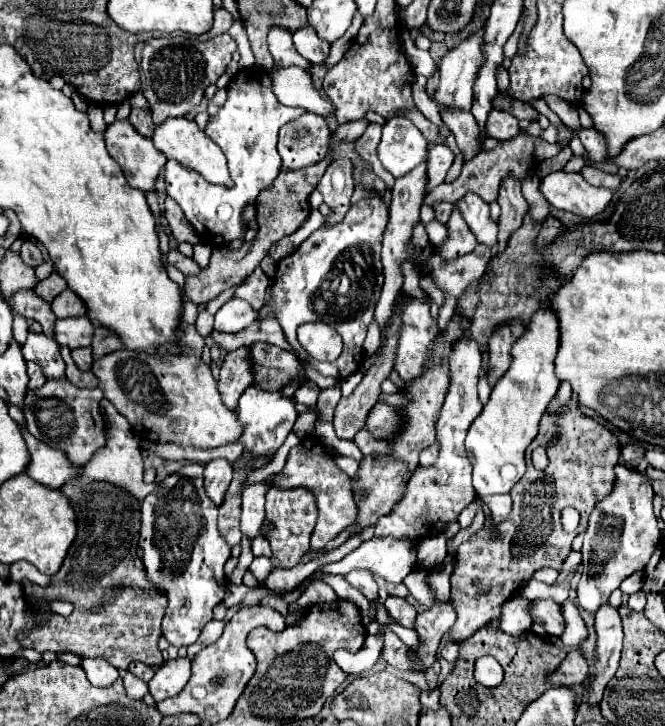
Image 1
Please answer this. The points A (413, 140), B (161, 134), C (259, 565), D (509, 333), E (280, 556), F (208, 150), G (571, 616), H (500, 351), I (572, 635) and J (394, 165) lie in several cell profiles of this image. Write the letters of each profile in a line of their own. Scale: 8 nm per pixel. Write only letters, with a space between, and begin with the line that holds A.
A J
B F
C
D H
E
G I

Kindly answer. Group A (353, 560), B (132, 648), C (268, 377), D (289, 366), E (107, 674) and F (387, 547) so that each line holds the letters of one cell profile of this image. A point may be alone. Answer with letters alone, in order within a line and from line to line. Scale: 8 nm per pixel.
A F
B
C D
E

